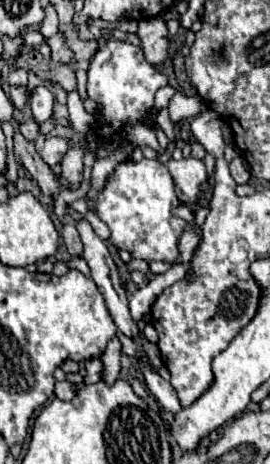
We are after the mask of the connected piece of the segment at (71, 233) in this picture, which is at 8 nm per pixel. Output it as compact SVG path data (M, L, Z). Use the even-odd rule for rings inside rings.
M72 221L64 225L62 239L64 239L64 245L72 257L82 257L82 241L80 241L80 235L78 235L76 225Z

